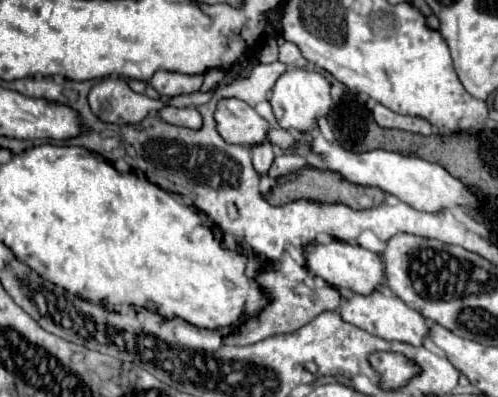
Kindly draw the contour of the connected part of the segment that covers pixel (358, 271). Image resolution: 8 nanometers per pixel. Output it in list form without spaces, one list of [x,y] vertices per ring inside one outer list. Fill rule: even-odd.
[[[333,240],[329,244],[315,242],[305,250],[305,260],[307,260],[307,270],[319,278],[323,278],[327,284],[337,286],[337,288],[347,288],[357,294],[371,294],[373,290],[381,288],[385,282],[383,274],[383,264],[381,258],[359,244],[349,244],[343,240]]]

